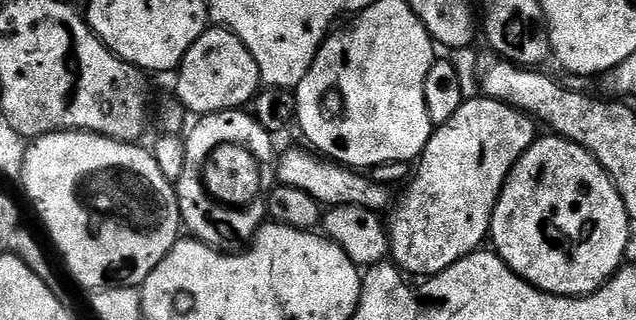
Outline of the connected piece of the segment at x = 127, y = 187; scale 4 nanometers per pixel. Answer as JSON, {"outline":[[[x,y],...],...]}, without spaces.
{"outline":[[[56,130],[50,134],[44,134],[42,138],[34,138],[26,145],[25,159],[19,179],[20,185],[25,185],[25,194],[33,201],[35,209],[41,213],[41,222],[45,225],[45,230],[49,233],[51,241],[57,245],[57,250],[61,253],[61,258],[65,261],[65,266],[69,269],[69,274],[81,286],[86,286],[89,292],[94,290],[106,290],[107,288],[127,288],[128,286],[141,287],[155,272],[155,268],[167,256],[167,252],[178,242],[182,233],[183,223],[181,220],[181,209],[177,203],[177,191],[174,183],[159,172],[159,164],[155,164],[152,153],[148,149],[144,150],[144,145],[132,142],[120,142],[114,138],[108,138],[102,134],[91,134],[88,130]]]}

